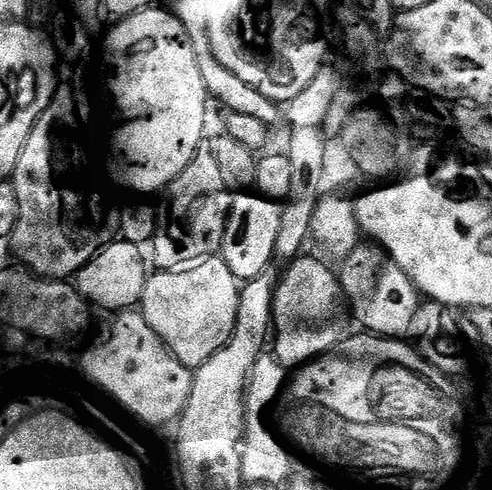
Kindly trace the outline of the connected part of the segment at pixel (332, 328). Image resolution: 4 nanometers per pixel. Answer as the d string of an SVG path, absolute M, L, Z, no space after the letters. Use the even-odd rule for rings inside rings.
M301 256L299 259L291 262L291 265L287 268L289 269L281 276L279 285L275 290L275 297L272 303L272 319L274 322L274 343L276 339L276 349L274 349L274 355L279 359L280 364L285 367L291 367L291 365L296 365L295 367L303 367L308 364L309 361L315 361L318 357L323 357L326 353L331 353L337 345L340 344L342 338L345 336L344 333L344 309L346 313L346 305L342 300L342 290L340 288L340 282L338 280L337 274L335 272L331 273L322 262L316 261L315 256Z

